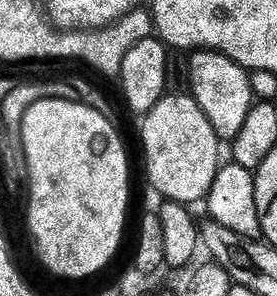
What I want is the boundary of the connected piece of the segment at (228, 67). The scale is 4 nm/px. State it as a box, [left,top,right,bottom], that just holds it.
[190,49,253,141]

